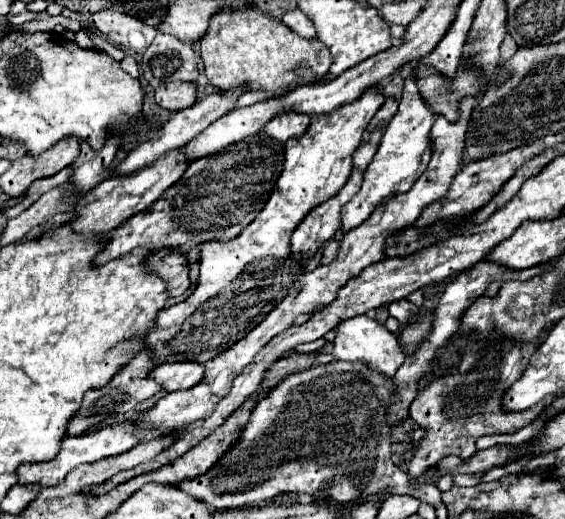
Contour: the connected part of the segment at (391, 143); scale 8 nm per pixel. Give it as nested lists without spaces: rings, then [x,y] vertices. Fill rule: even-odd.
[[[414,71],[410,73],[410,77],[404,83],[406,83],[406,87],[402,93],[398,113],[392,117],[392,121],[388,123],[388,127],[382,135],[382,141],[380,141],[382,147],[378,145],[378,151],[376,151],[372,163],[364,171],[364,181],[362,181],[360,191],[342,209],[342,227],[346,231],[350,231],[350,229],[358,227],[362,221],[366,221],[366,217],[370,217],[370,213],[378,205],[386,203],[390,197],[394,197],[398,193],[406,193],[406,189],[410,189],[414,185],[414,181],[424,173],[424,169],[430,161],[430,155],[432,155],[430,129],[436,121],[436,115],[430,109],[430,105],[426,103],[426,99],[420,97]]]

